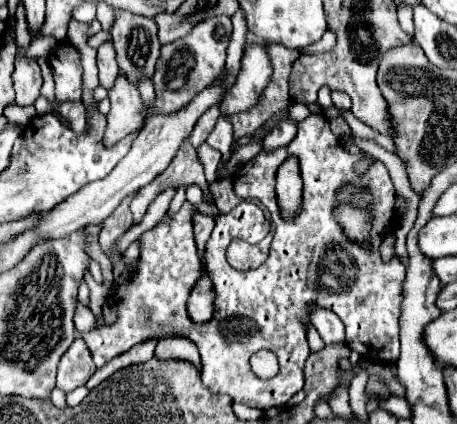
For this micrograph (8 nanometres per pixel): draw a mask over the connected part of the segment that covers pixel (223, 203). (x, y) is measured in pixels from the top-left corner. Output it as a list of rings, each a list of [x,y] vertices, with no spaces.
[[[216,180],[210,184],[210,190],[220,214],[227,214],[240,204],[240,198],[232,192],[232,180]]]

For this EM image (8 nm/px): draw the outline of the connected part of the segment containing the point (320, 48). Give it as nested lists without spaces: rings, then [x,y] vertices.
[[[328,30],[328,32],[322,36],[320,44],[312,44],[312,48],[304,48],[304,52],[306,52],[306,54],[328,52],[328,50],[332,50],[332,48],[334,48],[334,44],[336,44],[336,34],[334,34],[332,30]]]

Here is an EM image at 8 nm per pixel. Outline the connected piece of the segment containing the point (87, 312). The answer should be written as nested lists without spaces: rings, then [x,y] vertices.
[[[76,300],[76,316],[74,316],[74,324],[78,332],[86,332],[94,328],[94,314],[88,306],[84,306],[80,300]]]

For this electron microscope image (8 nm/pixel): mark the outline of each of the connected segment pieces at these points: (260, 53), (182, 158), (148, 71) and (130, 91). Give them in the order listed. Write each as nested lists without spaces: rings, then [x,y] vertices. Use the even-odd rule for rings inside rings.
[[[246,44],[242,56],[242,70],[234,88],[226,94],[220,110],[222,114],[238,114],[258,104],[260,94],[268,86],[272,76],[270,56],[264,44]]]
[[[184,140],[182,146],[178,148],[176,156],[172,158],[170,166],[160,174],[156,176],[148,186],[144,186],[136,198],[132,200],[130,204],[130,210],[132,210],[132,216],[134,216],[134,222],[132,224],[140,224],[140,220],[144,218],[146,214],[146,208],[148,204],[162,192],[166,190],[168,186],[182,186],[182,184],[198,184],[206,194],[210,194],[208,190],[208,182],[204,178],[204,168],[202,164],[196,160],[196,152],[194,152],[194,146]]]
[[[118,12],[110,34],[114,40],[114,50],[116,50],[120,72],[132,84],[136,84],[140,78],[150,78],[154,74],[154,66],[160,56],[160,42],[156,40],[156,22],[152,18],[132,16],[130,12]]]
[[[124,76],[116,80],[114,88],[108,92],[108,98],[112,102],[112,108],[106,116],[108,124],[102,140],[106,148],[114,146],[118,140],[122,140],[128,134],[142,130],[146,122],[146,114],[144,114],[146,108],[140,98],[140,92],[138,88],[132,88],[132,84],[124,80]]]

